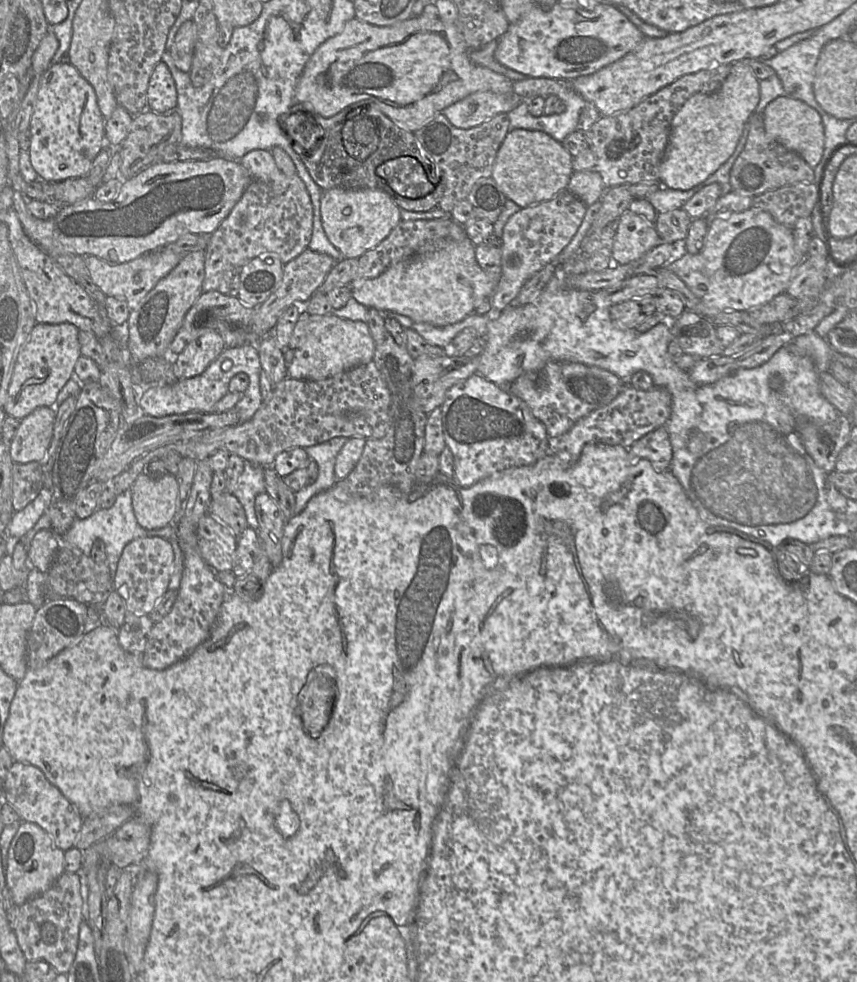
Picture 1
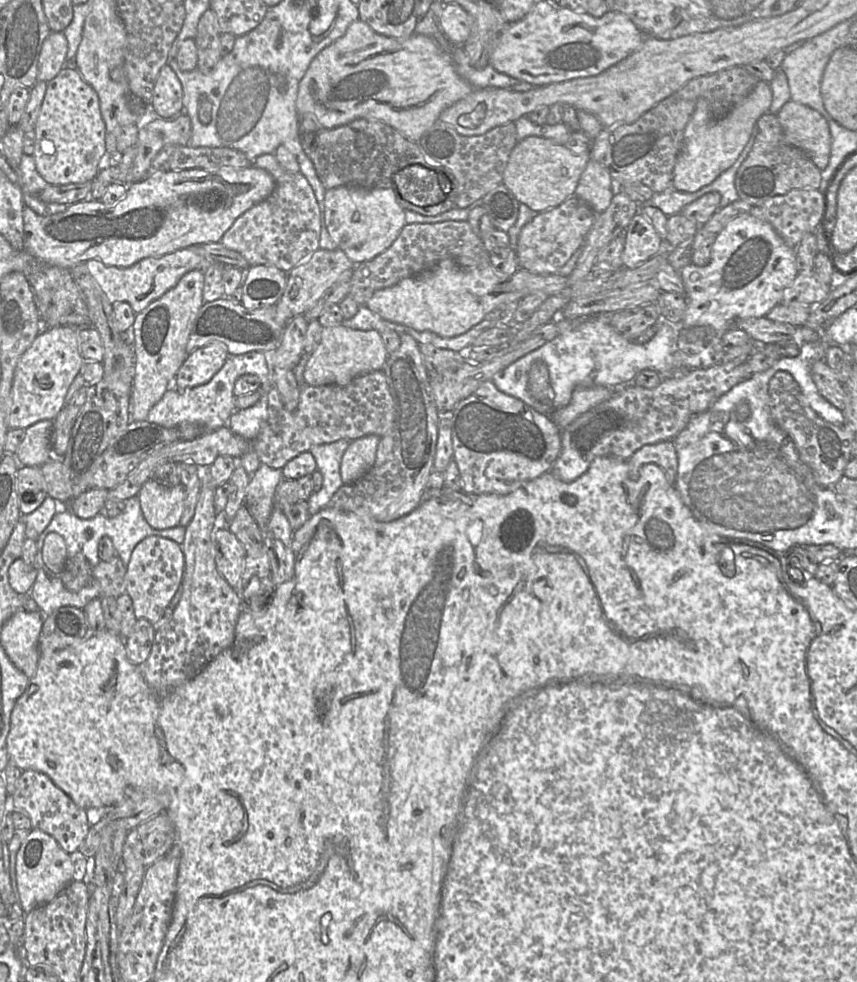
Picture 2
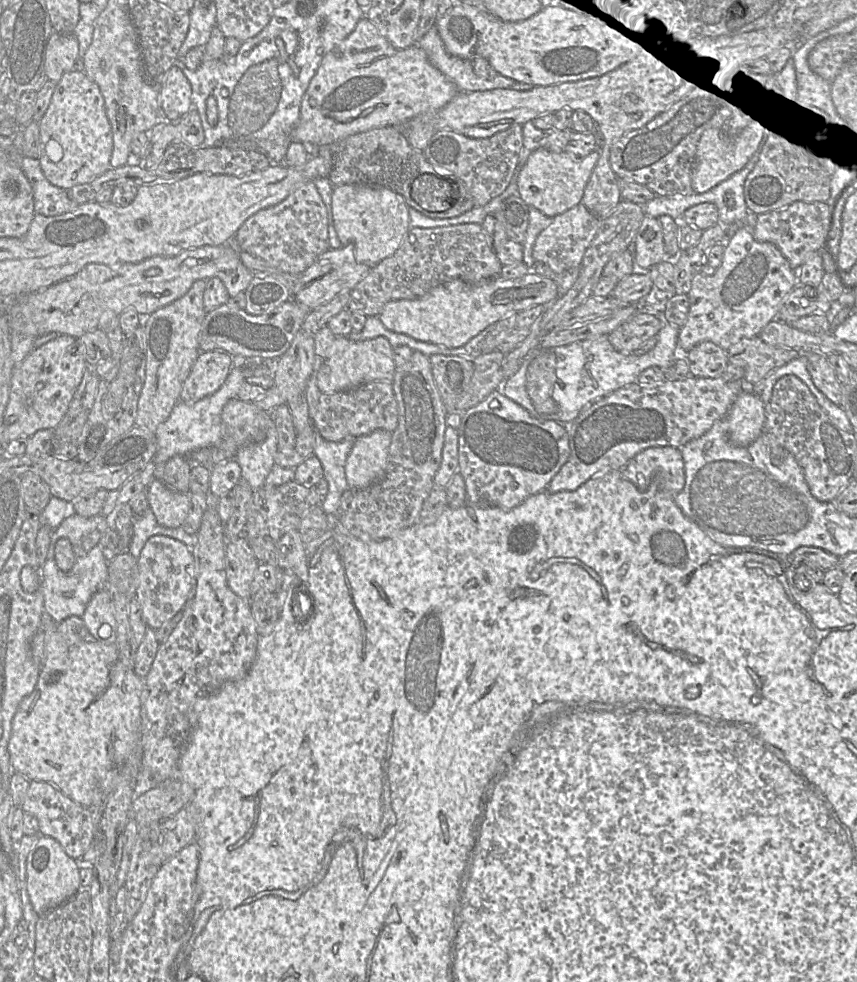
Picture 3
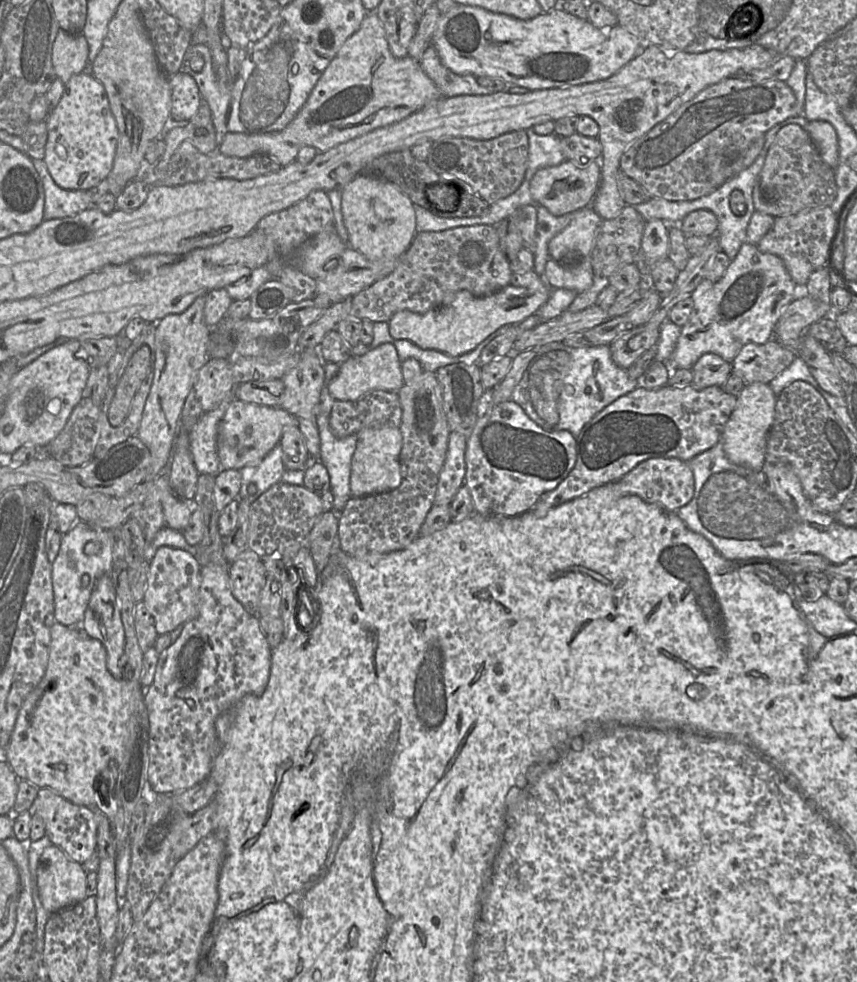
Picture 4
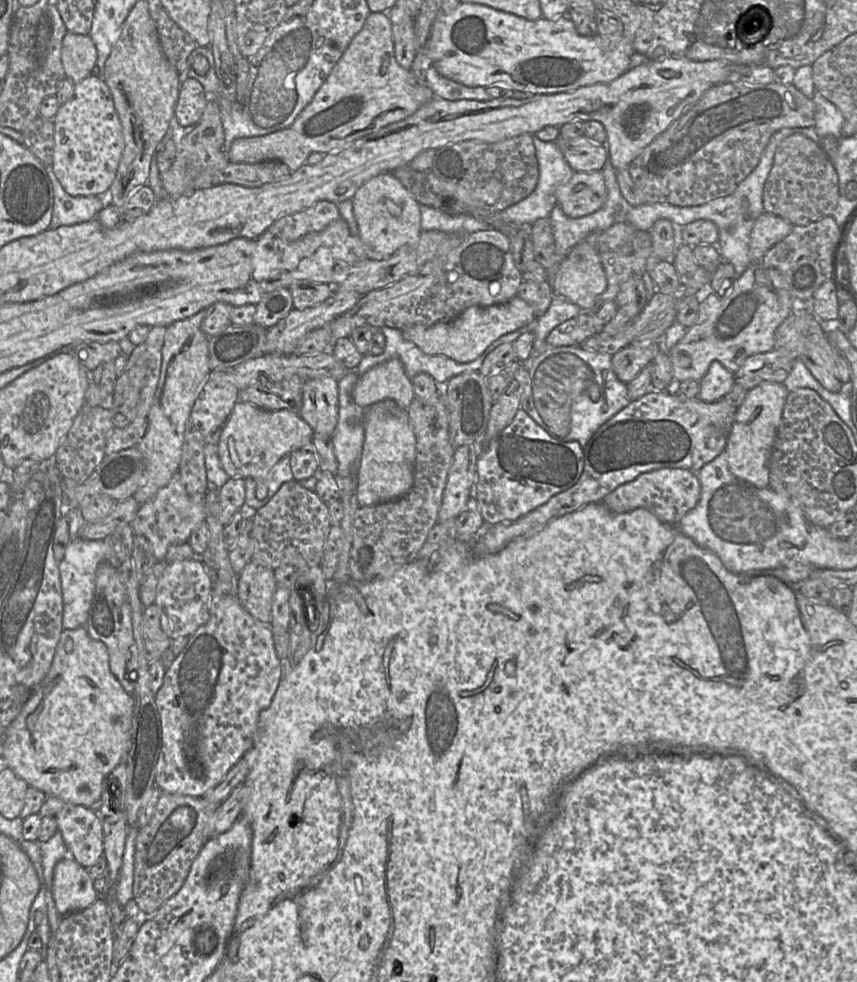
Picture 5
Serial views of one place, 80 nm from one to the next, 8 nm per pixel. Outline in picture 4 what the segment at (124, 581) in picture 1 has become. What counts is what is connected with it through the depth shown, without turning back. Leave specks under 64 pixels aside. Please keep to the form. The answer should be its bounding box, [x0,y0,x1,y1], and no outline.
[142,546,201,635]

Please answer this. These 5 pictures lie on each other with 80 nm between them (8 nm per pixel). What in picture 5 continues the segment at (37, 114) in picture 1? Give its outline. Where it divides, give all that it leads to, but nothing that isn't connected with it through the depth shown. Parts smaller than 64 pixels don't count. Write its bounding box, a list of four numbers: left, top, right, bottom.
[53,74,124,196]

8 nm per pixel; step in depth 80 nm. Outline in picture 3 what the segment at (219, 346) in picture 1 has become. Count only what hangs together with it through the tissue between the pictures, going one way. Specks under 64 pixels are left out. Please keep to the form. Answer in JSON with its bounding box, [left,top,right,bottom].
[180,350,233,403]

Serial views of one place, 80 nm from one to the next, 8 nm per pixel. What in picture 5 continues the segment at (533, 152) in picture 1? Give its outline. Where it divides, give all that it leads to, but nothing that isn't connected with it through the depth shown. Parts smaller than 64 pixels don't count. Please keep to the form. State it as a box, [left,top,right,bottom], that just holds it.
[556,172,607,218]

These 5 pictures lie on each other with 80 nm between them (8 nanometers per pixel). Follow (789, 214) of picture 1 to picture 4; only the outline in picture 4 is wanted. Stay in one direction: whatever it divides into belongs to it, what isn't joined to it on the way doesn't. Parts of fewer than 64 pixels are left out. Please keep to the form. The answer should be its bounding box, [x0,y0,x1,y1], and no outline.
[756,207,838,287]

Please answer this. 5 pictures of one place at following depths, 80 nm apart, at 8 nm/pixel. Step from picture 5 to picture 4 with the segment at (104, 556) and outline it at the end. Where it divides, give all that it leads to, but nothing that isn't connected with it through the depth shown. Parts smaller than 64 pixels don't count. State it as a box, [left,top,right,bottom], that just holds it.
[52,520,113,627]

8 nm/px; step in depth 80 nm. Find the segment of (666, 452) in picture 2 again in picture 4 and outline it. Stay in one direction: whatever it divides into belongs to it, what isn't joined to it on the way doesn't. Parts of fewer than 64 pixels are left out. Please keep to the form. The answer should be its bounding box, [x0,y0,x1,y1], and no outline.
[615,458,695,513]

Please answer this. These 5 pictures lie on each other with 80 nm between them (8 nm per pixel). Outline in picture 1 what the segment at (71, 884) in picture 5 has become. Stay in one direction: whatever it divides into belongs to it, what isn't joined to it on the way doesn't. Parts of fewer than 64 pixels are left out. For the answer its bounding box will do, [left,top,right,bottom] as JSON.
[5,821,65,905]

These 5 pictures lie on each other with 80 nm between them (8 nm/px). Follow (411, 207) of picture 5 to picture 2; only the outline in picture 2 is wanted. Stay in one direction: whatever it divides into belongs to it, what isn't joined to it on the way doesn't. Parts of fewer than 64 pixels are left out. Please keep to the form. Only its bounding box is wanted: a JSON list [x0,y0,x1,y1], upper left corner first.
[324,187,407,264]

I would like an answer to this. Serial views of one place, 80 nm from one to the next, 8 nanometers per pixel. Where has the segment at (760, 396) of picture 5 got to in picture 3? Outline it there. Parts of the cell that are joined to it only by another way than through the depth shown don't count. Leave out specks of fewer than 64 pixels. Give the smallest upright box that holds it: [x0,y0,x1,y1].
[728,391,766,446]

